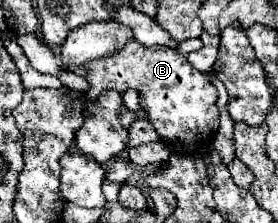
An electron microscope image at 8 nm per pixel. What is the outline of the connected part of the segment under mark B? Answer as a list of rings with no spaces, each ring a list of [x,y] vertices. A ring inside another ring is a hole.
[[[132,40],[114,56],[92,60],[70,70],[88,80],[90,88],[86,96],[90,100],[96,100],[102,92],[108,90],[118,90],[120,94],[124,94],[128,88],[138,90],[142,96],[140,106],[146,112],[144,120],[148,120],[156,128],[160,140],[172,146],[176,154],[204,156],[208,152],[202,148],[218,132],[220,126],[220,112],[216,106],[218,90],[200,70],[192,68],[186,56],[182,56],[178,50],[164,46],[146,48],[138,44],[138,40]]]

